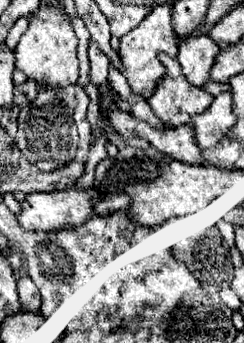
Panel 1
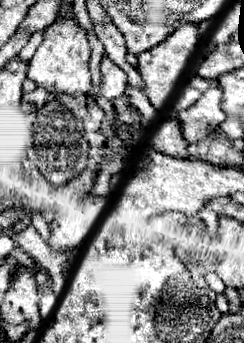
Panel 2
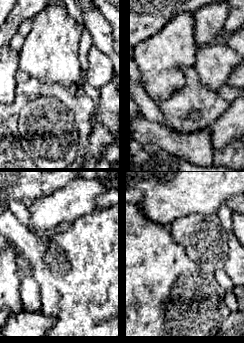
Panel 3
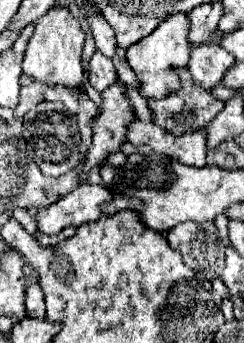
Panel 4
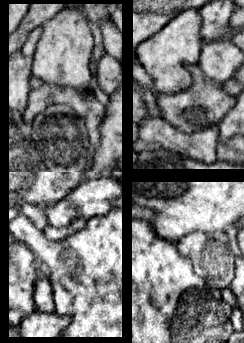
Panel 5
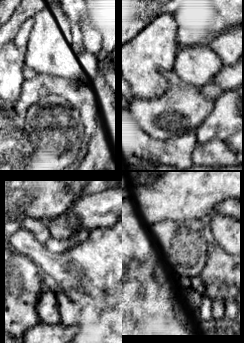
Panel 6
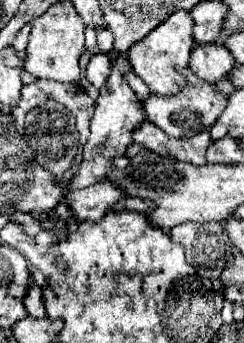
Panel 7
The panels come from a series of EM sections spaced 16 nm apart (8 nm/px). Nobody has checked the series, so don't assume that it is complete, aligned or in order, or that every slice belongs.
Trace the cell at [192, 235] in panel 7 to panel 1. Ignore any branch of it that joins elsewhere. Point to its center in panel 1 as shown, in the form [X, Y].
[206, 252]

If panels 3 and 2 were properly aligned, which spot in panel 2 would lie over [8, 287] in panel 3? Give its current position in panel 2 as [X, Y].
[27, 302]

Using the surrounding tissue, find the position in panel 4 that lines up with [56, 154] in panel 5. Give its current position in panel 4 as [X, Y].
[47, 151]

